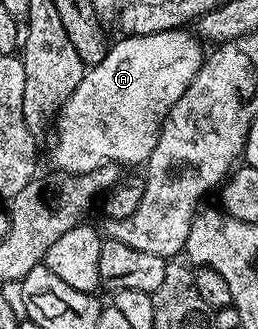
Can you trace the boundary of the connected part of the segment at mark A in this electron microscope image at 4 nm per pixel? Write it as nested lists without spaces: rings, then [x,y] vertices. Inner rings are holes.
[[[192,30],[160,31],[150,35],[125,35],[110,46],[103,61],[86,70],[83,81],[67,97],[55,116],[57,144],[53,147],[53,167],[70,175],[82,175],[106,165],[144,164],[159,141],[162,118],[168,115],[171,105],[183,97],[187,85],[199,73],[206,52],[201,51],[202,40]]]

